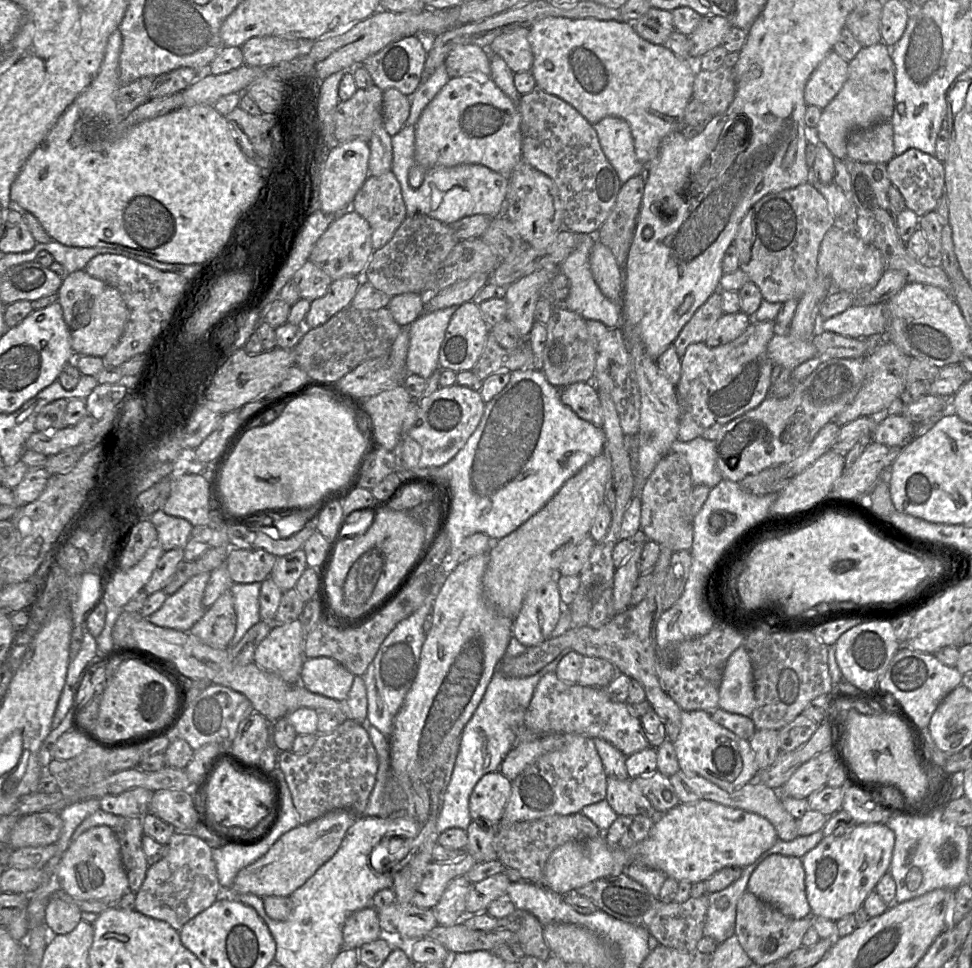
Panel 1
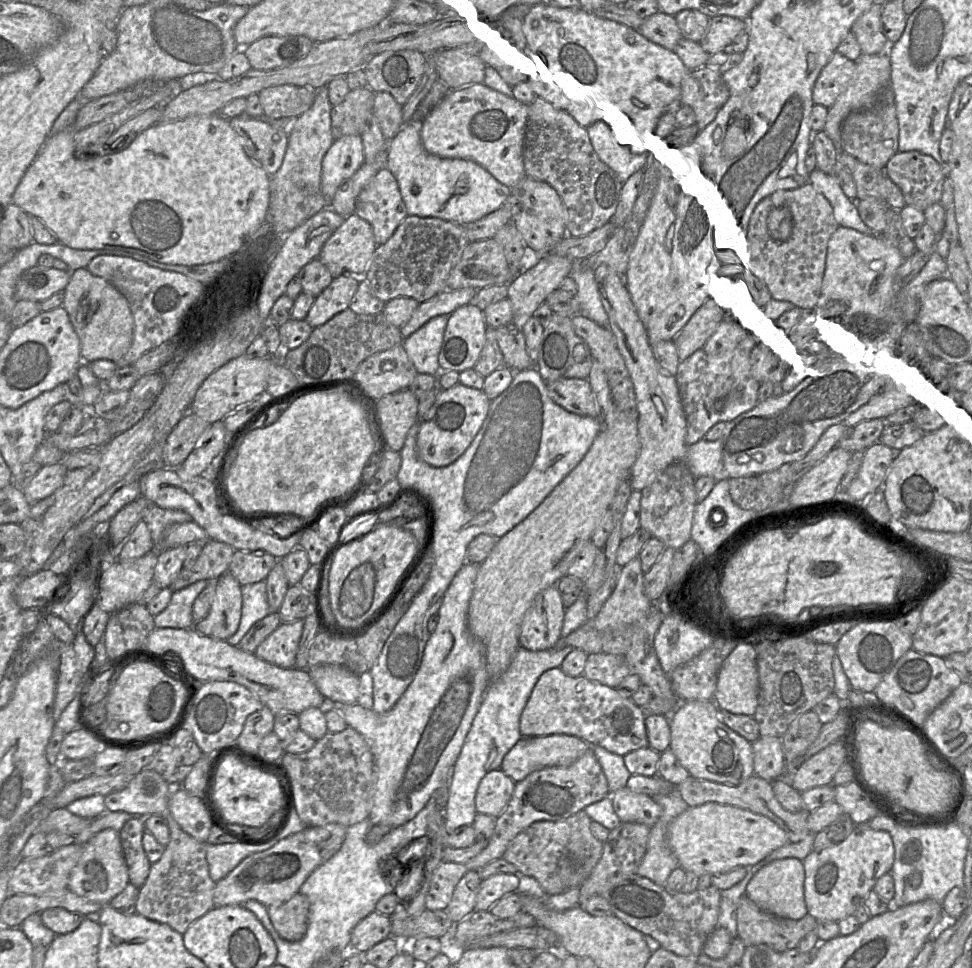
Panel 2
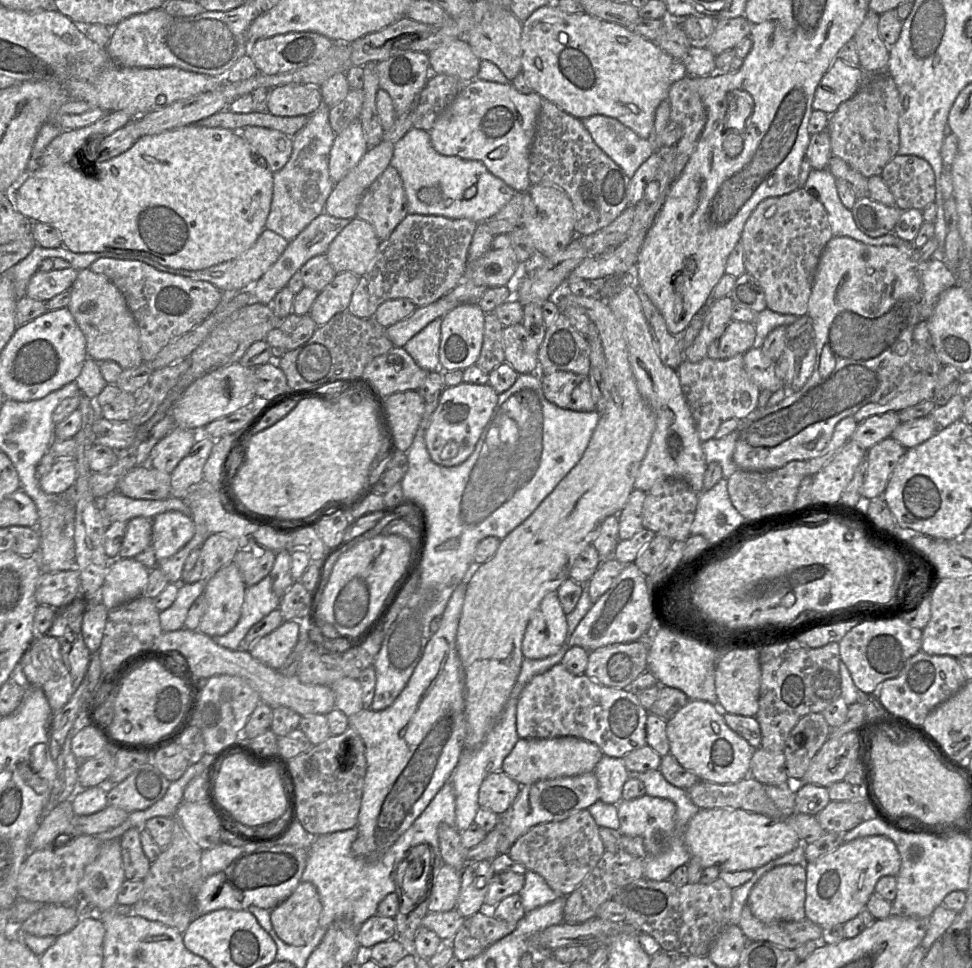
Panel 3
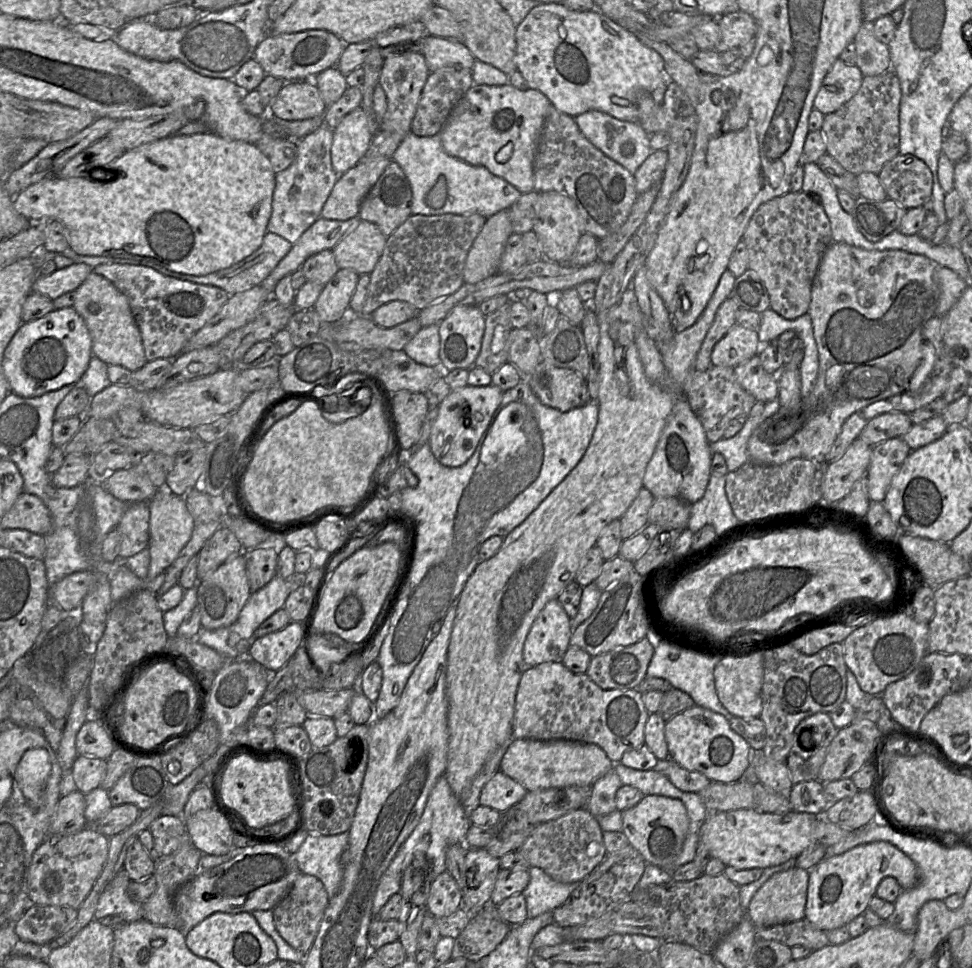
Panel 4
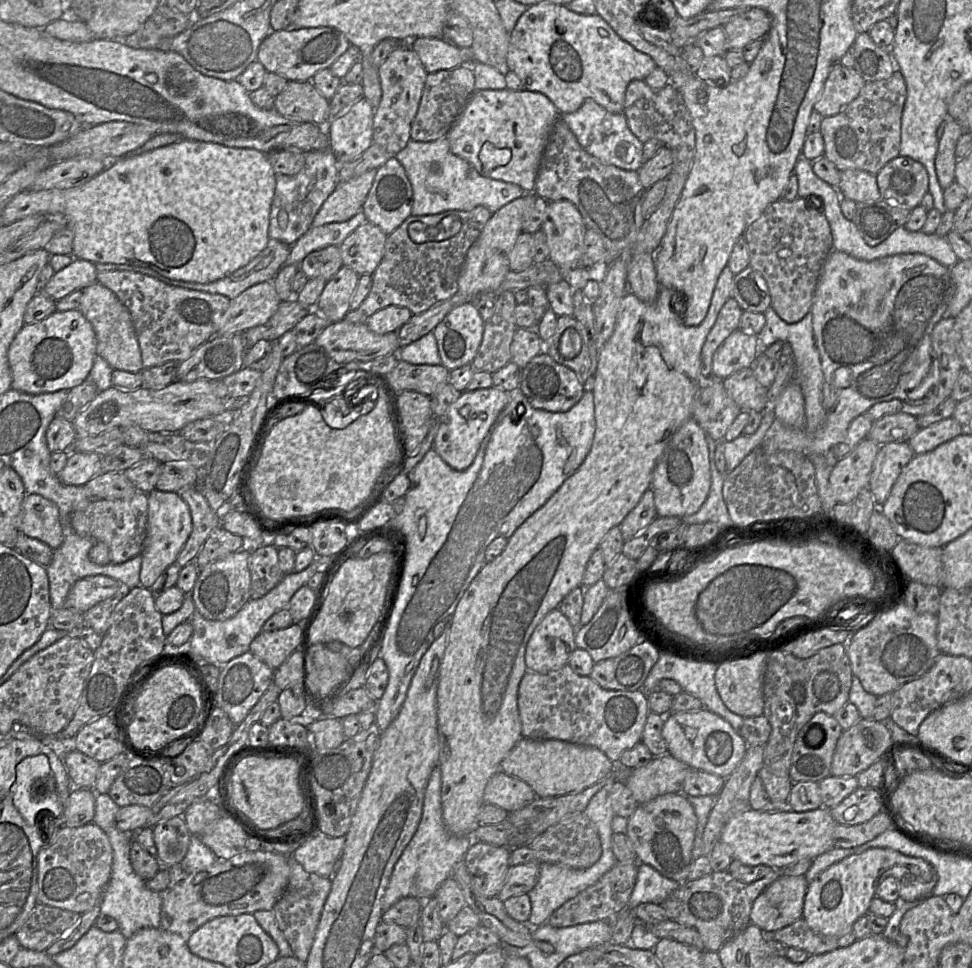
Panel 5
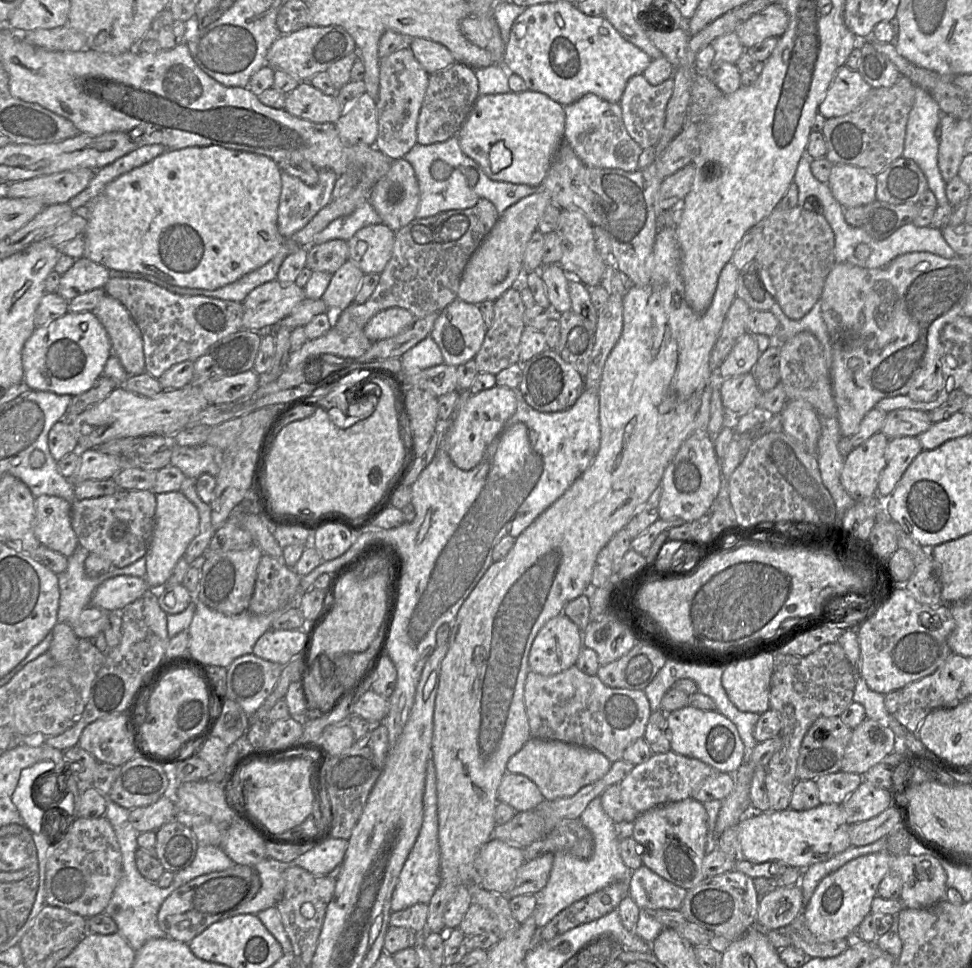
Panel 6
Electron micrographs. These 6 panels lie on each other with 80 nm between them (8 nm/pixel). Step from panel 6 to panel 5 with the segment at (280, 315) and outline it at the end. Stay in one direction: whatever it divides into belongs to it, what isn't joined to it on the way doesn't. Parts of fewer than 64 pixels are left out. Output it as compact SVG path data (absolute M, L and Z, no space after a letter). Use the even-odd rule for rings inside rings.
M273 281L253 285L230 300L228 309L217 322L215 335L243 333L263 325L277 311L281 302Z

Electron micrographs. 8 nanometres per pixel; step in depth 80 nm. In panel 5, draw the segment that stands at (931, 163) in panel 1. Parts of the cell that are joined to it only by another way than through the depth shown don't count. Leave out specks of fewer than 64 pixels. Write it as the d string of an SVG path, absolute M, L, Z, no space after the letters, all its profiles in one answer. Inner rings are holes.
M900 155L876 174L876 181L882 200L910 210L920 205L929 190L929 176L923 164Z

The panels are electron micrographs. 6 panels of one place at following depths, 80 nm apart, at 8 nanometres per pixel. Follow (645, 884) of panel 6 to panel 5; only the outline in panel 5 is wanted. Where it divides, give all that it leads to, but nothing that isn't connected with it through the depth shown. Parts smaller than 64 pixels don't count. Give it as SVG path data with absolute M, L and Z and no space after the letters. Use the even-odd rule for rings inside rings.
M639 862L635 886L628 905L635 908L642 903L662 904L680 883L663 876L655 868Z

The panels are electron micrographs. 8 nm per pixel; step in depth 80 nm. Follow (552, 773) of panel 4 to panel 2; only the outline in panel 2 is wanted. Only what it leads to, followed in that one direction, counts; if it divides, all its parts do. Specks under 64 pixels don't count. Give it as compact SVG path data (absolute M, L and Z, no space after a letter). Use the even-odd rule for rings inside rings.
M567 734L521 737L504 756L501 769L515 783L549 766L569 766L591 746Z

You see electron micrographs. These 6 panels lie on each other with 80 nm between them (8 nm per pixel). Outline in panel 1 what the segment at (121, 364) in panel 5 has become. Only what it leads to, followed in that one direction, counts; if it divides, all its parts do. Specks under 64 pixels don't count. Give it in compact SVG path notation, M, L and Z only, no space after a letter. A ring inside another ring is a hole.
M83 269L69 274L63 280L57 295L75 356L103 358L118 344L128 320L128 309L117 289L91 277Z

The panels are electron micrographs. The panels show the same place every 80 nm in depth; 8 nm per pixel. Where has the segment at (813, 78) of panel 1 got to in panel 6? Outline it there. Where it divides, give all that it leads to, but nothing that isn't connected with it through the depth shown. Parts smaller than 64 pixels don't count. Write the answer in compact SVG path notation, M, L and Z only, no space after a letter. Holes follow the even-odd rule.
M844 64L836 71L826 96L818 107L818 112L825 119L847 115L863 104L871 89L857 70L851 70Z

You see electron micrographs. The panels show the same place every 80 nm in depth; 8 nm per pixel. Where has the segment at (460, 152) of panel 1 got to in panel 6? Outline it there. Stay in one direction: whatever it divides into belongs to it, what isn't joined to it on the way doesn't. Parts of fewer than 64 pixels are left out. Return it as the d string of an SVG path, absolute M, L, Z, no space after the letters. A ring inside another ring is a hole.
M527 89L523 92L479 95L457 137L462 152L475 161L490 179L539 187L564 141L564 131L563 105L542 92Z

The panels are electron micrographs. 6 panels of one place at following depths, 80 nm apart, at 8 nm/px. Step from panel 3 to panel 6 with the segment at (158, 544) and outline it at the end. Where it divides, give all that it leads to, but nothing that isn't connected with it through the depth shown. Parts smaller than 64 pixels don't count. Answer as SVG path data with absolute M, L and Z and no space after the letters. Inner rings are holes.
M180 491L156 494L154 528L146 554L144 579L149 588L160 589L166 585L174 567L184 557L188 545L198 533L199 513L196 506Z

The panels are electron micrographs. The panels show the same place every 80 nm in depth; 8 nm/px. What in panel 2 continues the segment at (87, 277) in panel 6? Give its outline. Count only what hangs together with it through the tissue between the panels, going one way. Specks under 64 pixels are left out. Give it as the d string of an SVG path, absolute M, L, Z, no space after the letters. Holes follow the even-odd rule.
M36 265L24 271L15 288L15 299L41 303L58 292L64 292L73 272Z

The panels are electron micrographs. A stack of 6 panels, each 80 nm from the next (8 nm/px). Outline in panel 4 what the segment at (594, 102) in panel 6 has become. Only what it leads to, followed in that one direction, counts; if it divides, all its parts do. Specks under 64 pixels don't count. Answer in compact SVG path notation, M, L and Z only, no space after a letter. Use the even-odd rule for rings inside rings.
M590 110L574 117L583 135L607 157L634 174L646 158L653 152L650 135L638 122L617 119L605 112Z

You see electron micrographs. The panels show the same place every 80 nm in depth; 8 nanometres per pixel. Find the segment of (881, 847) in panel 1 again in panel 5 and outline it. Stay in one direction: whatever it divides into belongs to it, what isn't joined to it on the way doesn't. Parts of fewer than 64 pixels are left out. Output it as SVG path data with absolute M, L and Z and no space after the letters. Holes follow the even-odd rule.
M870 848L831 865L809 883L804 901L803 918L813 931L827 936L842 937L853 931L854 923L861 916L866 915L872 899L876 896L879 883L890 876L898 880L899 897L907 902L923 900L931 896L938 881L934 867L922 858L906 856L890 848Z

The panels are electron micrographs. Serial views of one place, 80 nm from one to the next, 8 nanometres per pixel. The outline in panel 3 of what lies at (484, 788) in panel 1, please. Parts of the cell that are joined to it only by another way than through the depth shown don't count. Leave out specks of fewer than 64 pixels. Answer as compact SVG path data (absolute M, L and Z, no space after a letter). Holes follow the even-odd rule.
M502 770L488 775L482 782L478 793L480 808L504 815L516 800L521 785Z

